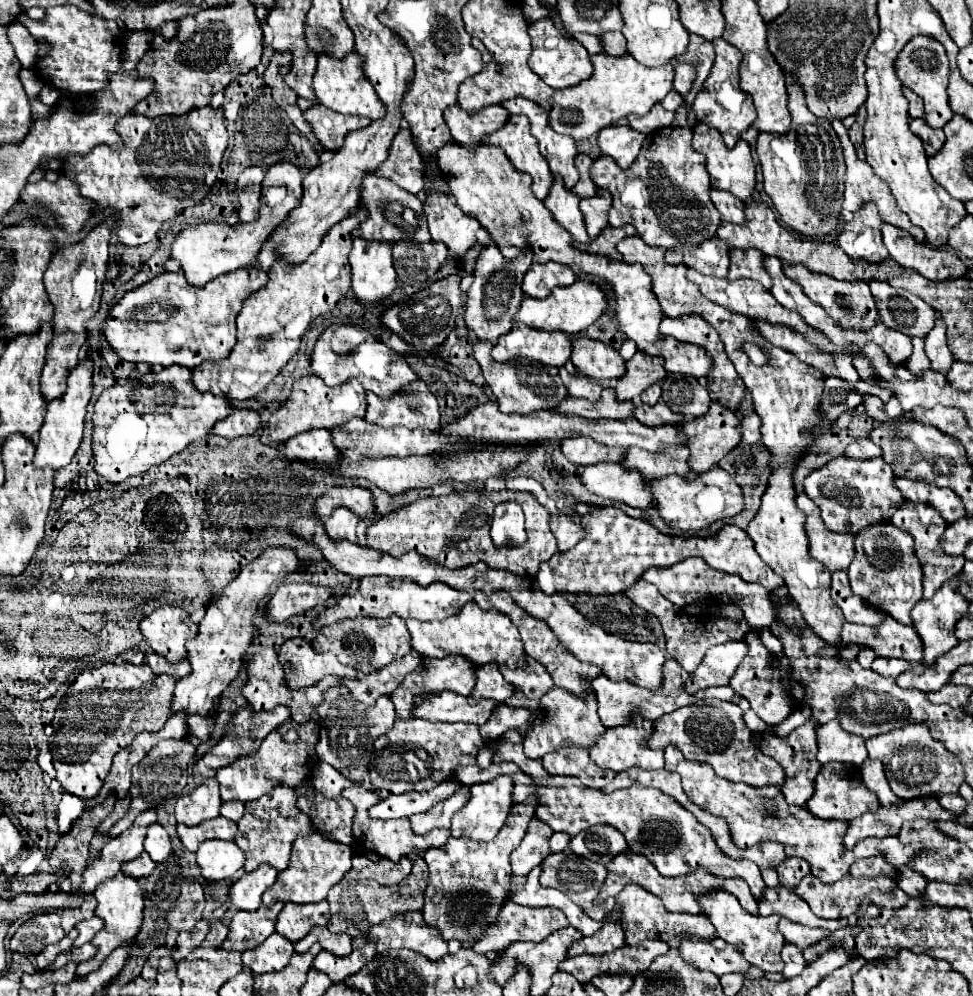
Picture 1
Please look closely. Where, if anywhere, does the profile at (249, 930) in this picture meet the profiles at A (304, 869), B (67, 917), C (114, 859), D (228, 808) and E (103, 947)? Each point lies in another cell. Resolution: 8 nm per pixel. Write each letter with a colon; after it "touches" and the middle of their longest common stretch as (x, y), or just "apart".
A: touches (273, 904)
B: apart
C: apart
D: apart
E: apart

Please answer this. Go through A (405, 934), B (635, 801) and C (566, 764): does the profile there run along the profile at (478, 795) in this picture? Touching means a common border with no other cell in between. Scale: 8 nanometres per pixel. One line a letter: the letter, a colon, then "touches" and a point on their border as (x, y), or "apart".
A: apart
B: touches (494, 779)
C: apart

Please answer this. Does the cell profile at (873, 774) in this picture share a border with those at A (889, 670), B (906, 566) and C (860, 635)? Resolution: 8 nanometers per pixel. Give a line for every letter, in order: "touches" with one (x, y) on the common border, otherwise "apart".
A: apart
B: apart
C: apart

